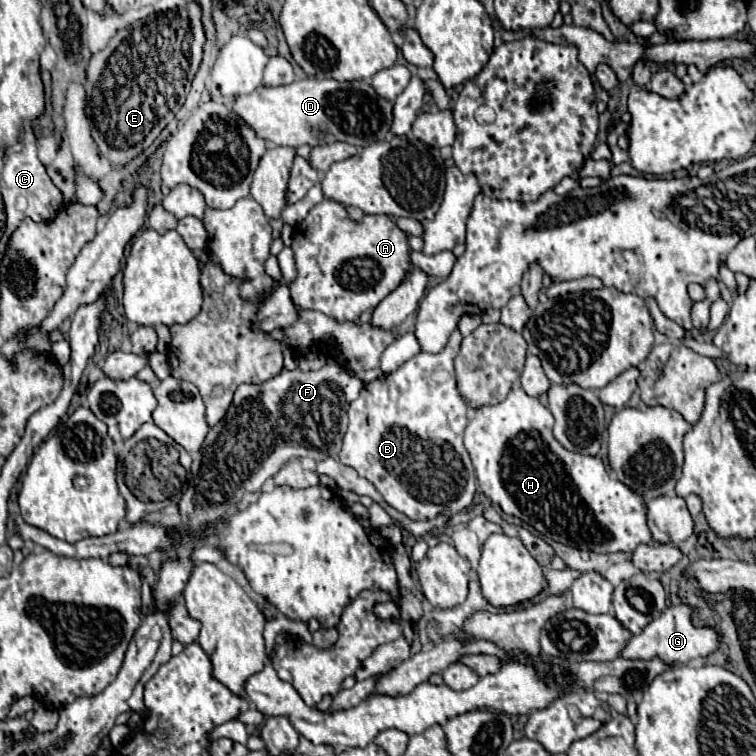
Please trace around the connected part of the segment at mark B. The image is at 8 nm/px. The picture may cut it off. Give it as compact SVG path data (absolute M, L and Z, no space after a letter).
M456 330L442 352L418 352L398 370L364 384L360 396L348 410L350 424L338 456L340 462L352 466L362 478L372 482L384 502L410 520L432 520L438 514L458 514L472 506L476 492L472 460L462 444L464 426L468 422L468 402L460 396L454 376L454 358L460 350L460 342L462 334Z

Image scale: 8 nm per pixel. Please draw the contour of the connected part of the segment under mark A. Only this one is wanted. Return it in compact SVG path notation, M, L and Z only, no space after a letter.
M324 198L320 204L316 204L306 220L302 220L292 234L292 250L296 256L296 268L298 268L298 278L288 284L292 300L296 306L304 310L316 310L322 312L336 322L352 322L356 320L362 312L374 310L382 298L386 298L392 290L400 286L404 276L412 270L410 264L410 244L406 234L394 224L390 216L376 216L376 214L366 214L364 220L354 222L348 218L346 210L342 204Z

